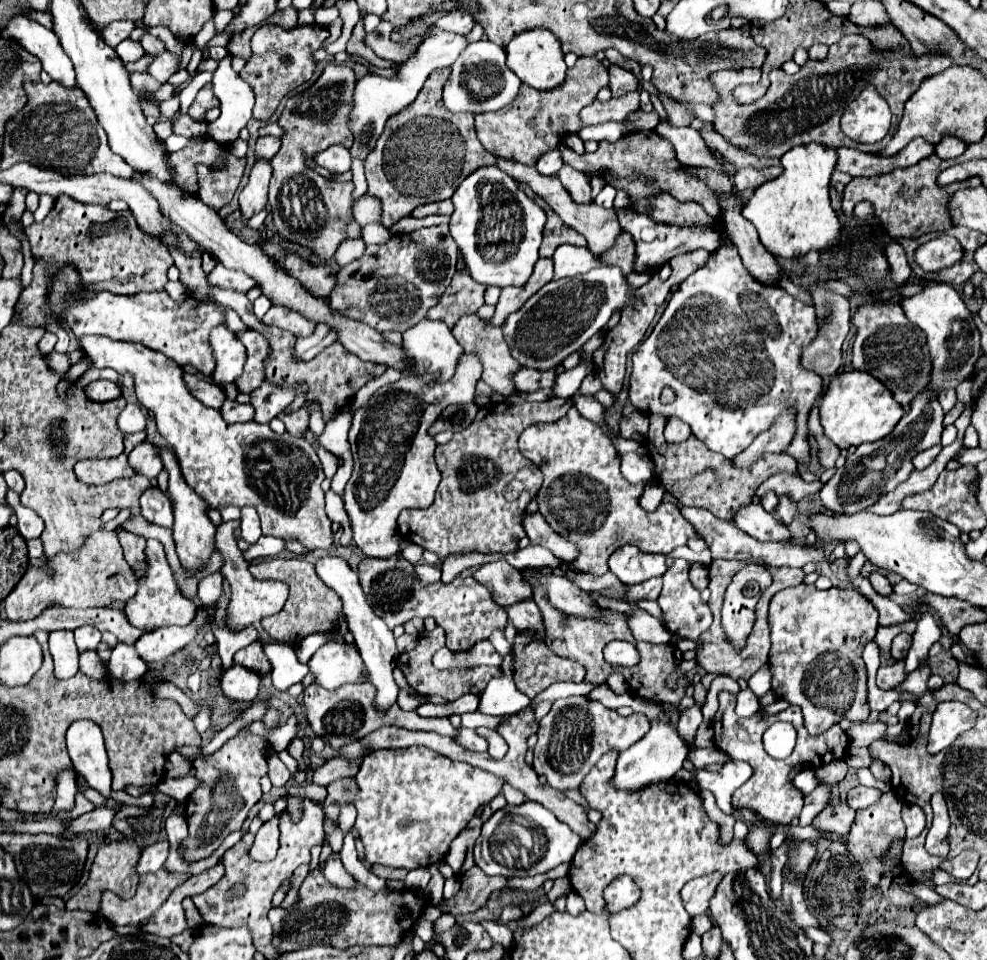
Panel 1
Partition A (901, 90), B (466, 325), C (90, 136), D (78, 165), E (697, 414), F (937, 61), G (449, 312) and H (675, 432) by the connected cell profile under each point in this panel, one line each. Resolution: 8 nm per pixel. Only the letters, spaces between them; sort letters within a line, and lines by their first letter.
A F
B
C D
E
G
H

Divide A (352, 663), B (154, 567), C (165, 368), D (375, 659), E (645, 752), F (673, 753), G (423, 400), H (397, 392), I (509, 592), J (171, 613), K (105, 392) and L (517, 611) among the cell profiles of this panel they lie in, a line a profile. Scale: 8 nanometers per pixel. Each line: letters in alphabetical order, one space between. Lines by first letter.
A
B J
C
D
E F
G H
I
K
L

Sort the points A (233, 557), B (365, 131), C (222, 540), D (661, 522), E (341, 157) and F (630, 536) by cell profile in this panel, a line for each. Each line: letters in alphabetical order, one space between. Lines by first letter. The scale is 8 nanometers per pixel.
A C
B
D F
E

